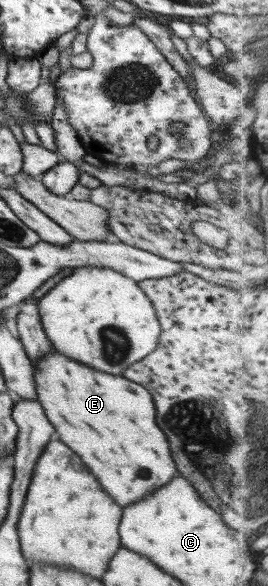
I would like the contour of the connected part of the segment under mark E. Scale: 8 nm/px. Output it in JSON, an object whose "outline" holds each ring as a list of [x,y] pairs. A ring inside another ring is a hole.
{"outline":[[[49,349],[45,357],[32,366],[35,394],[47,421],[53,426],[54,436],[63,441],[85,463],[101,489],[123,509],[135,501],[145,499],[149,493],[161,489],[175,477],[175,463],[169,455],[167,438],[155,421],[155,406],[151,394],[141,385],[123,379],[122,375],[109,375],[81,365]]]}

